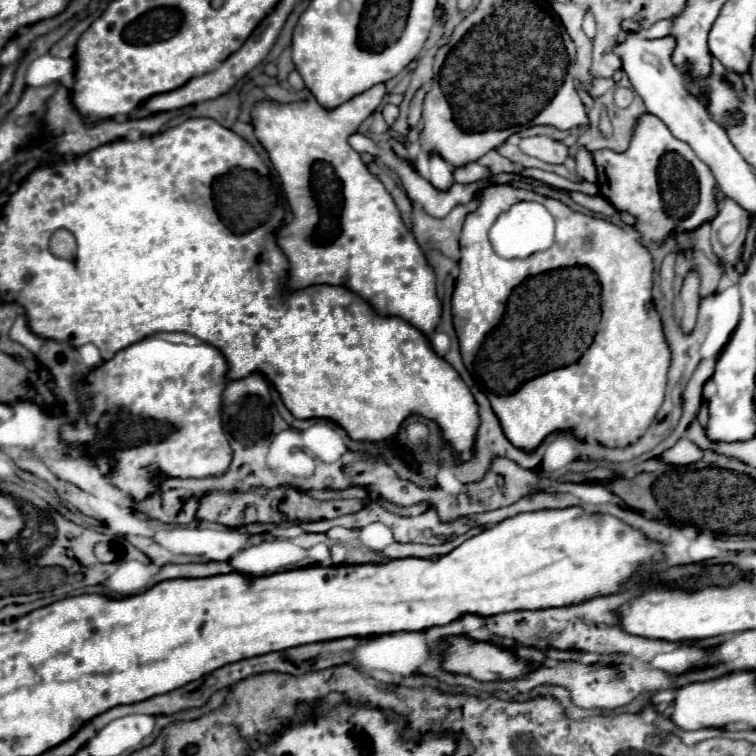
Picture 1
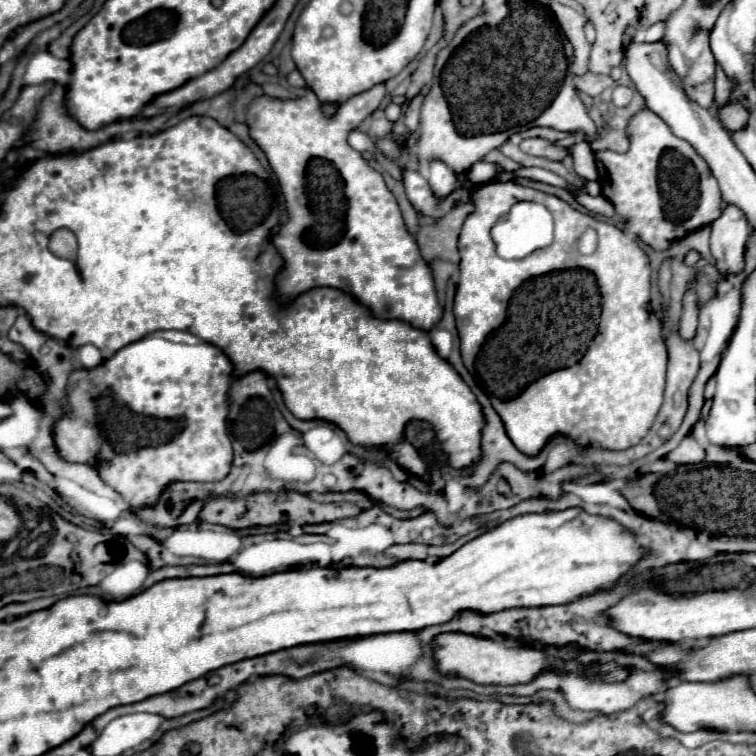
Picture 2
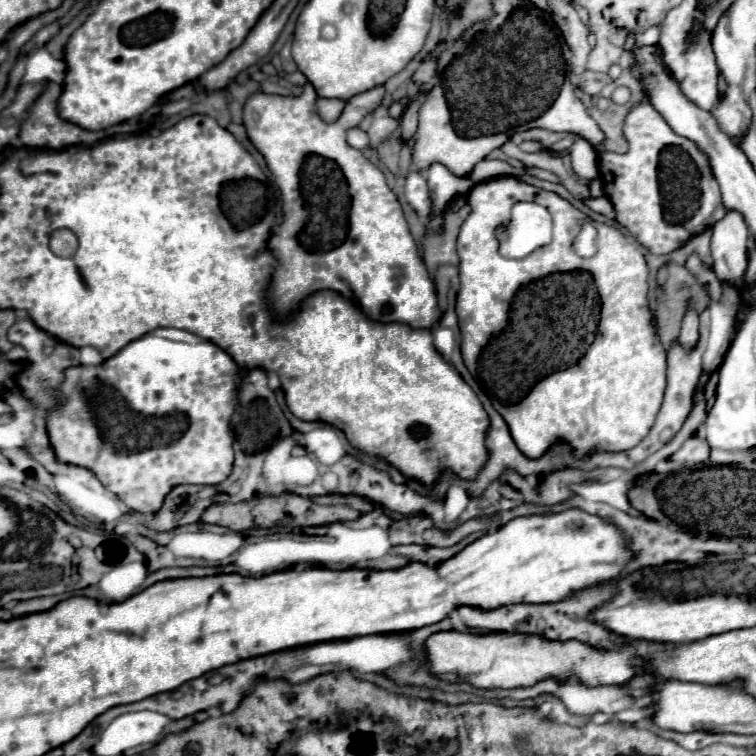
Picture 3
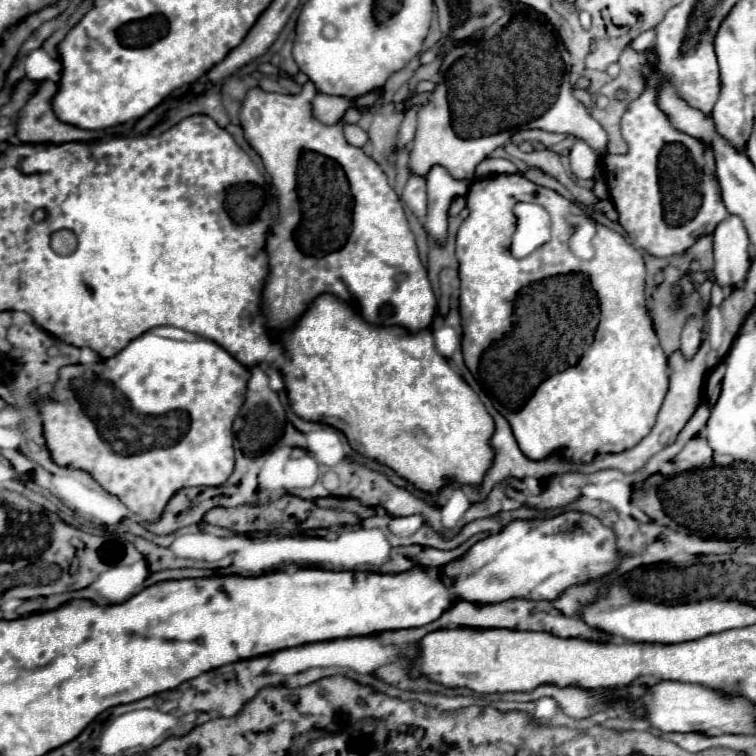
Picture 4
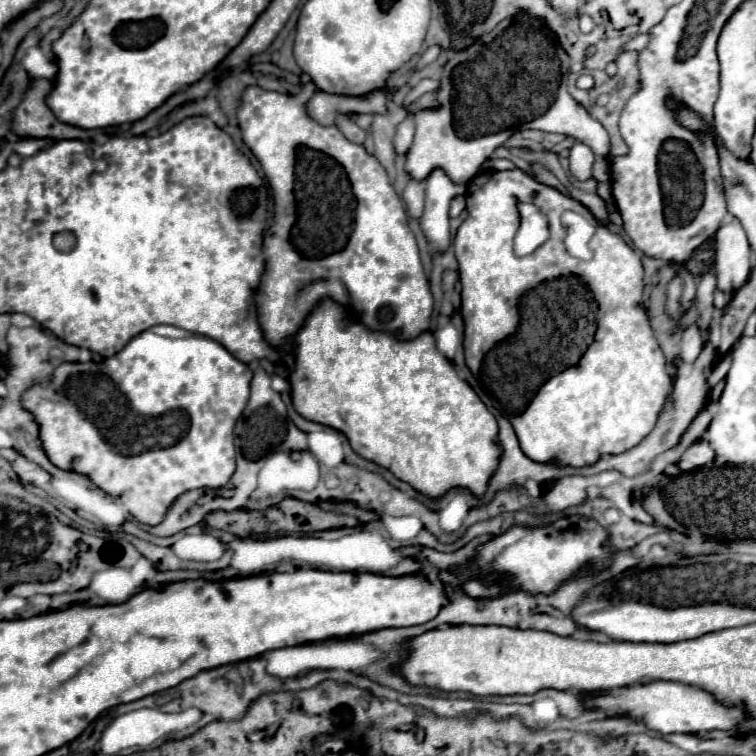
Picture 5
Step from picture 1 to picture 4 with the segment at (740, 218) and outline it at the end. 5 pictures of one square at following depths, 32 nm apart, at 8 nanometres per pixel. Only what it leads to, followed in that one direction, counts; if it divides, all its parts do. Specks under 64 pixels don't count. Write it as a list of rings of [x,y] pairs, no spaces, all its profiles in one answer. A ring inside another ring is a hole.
[[[738,216],[720,222],[714,232],[714,276],[720,288],[736,288],[750,268],[750,242]]]

